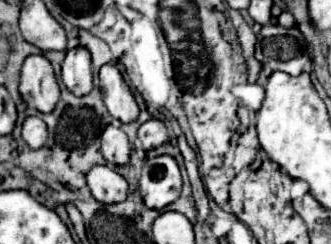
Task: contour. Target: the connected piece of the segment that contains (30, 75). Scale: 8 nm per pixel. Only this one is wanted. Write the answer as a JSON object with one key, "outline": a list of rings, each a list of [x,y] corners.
{"outline":[[[29,56],[21,68],[19,92],[27,106],[39,112],[51,112],[59,102],[59,84],[53,66],[43,56]]]}

